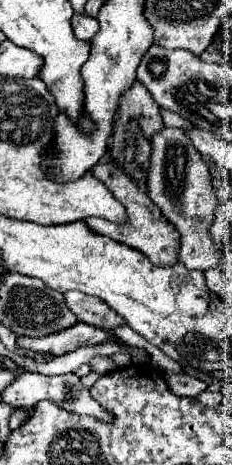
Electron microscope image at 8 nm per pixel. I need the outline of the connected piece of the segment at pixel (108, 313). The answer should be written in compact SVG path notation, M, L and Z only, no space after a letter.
M67 292L65 304L69 310L73 310L73 314L81 322L87 322L91 326L97 326L103 330L113 330L113 328L125 324L125 320L109 304L101 302L101 298L97 298L97 296L89 296L83 292Z

